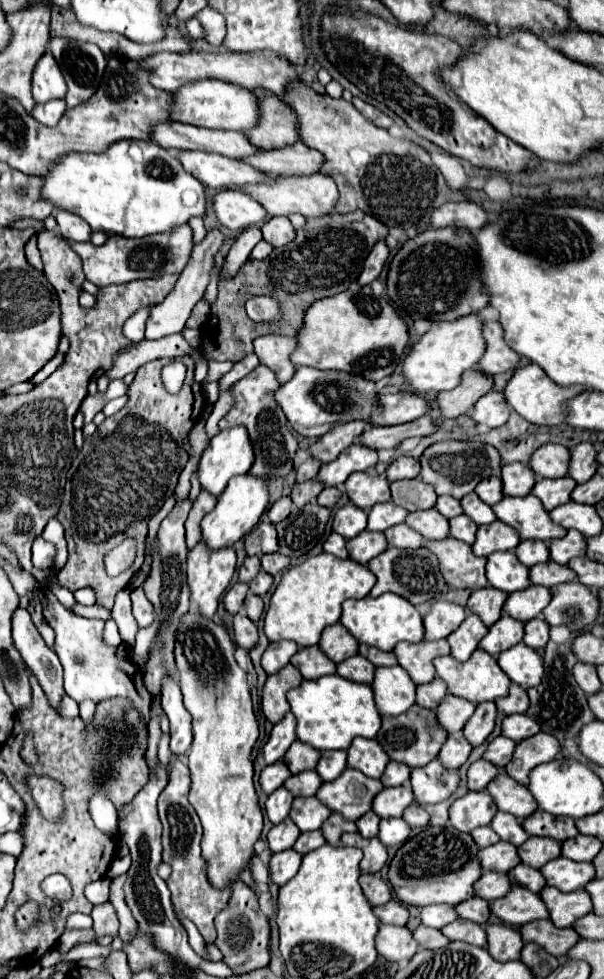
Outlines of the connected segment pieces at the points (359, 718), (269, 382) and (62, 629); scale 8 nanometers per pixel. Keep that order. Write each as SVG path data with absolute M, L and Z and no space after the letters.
M338 674L322 676L318 680L304 680L298 688L288 692L290 710L298 720L298 740L318 750L348 750L356 736L374 738L380 730L380 712L374 702L374 692L368 684L344 680Z
M262 364L256 366L248 376L244 376L242 380L238 380L234 384L236 402L234 402L232 410L222 418L222 428L234 428L234 426L242 424L248 430L248 436L250 436L250 442L254 448L254 464L248 474L266 478L266 482L270 478L284 478L286 474L290 474L294 454L298 450L298 442L288 428L288 420L286 420L284 412L280 410L280 406L274 402L274 392L278 390L278 386L280 384L270 368L266 368Z
M38 584L34 590L44 606L44 618L46 622L54 628L56 632L56 644L54 652L58 654L62 666L64 666L64 690L70 698L74 698L78 704L84 700L94 700L96 704L108 698L126 698L140 714L140 722L148 726L150 722L150 700L142 700L138 694L134 676L136 672L132 670L134 666L128 660L120 660L116 656L116 648L108 646L102 640L105 621L100 619L82 618L76 616L74 612L66 610L56 596L44 588L44 584Z

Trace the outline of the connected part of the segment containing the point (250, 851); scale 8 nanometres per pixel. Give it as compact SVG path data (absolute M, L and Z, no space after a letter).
M190 610L176 632L176 666L180 672L180 688L184 694L184 706L192 714L194 742L188 754L188 768L192 778L190 804L200 816L204 836L202 836L202 856L208 864L208 880L212 888L224 890L234 886L240 872L248 868L248 862L254 858L254 842L262 832L262 808L258 804L258 794L254 790L254 768L252 768L252 746L258 740L258 722L252 712L250 690L246 684L246 672L234 660L234 642L230 640L226 628L212 620L202 618Z

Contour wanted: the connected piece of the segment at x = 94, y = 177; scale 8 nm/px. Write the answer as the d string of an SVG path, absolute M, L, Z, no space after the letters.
M120 140L102 154L76 154L62 156L42 176L44 184L40 196L54 204L56 210L68 210L84 218L92 230L118 234L126 238L142 238L148 234L168 232L178 224L186 224L190 216L202 216L206 210L204 186L176 162L176 156L156 146L152 140Z

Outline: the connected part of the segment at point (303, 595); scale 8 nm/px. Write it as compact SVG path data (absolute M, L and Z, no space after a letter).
M318 554L302 564L290 568L276 592L270 598L270 606L264 618L264 632L268 640L294 640L298 646L314 646L320 642L320 634L326 626L336 624L342 614L342 602L348 598L364 598L376 584L376 576L354 560L342 560L332 554Z

